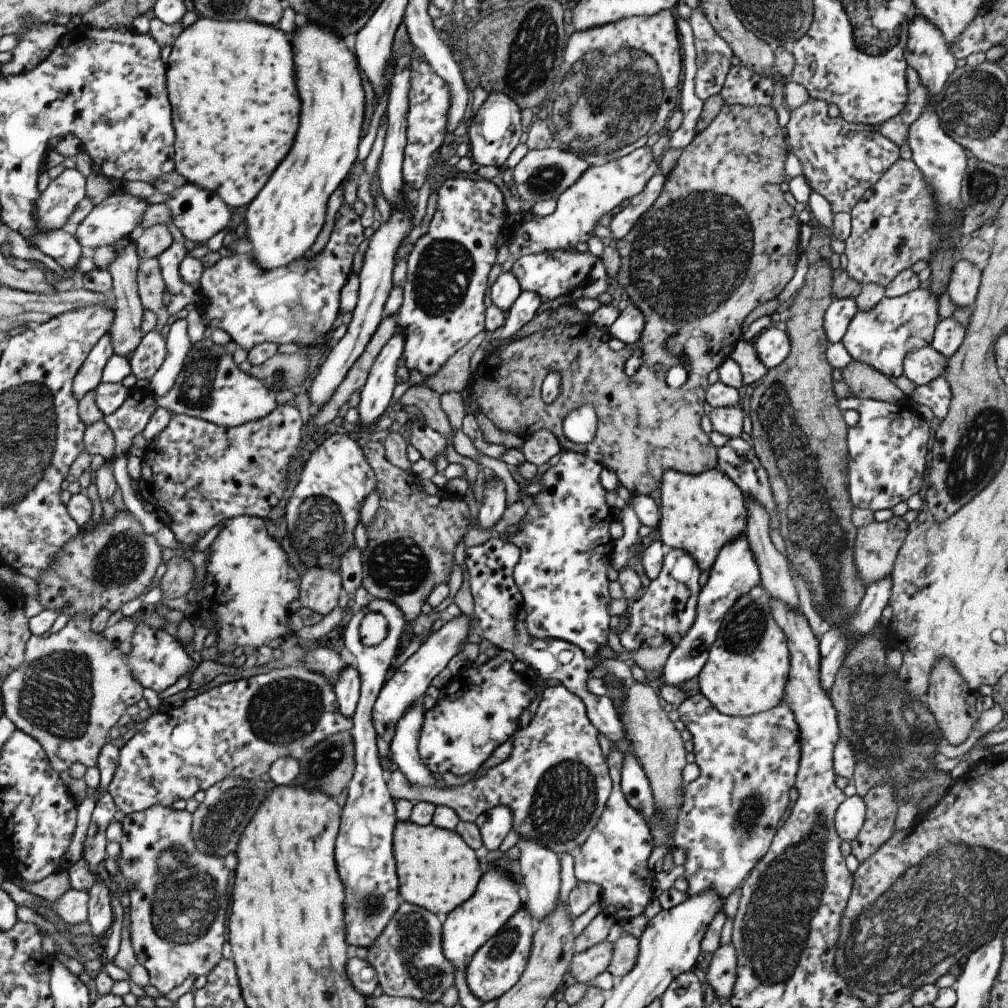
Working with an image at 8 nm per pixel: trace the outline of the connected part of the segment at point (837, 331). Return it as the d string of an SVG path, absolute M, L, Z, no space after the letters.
M833 298L823 316L823 331L828 343L841 341L849 322L857 312L853 298Z

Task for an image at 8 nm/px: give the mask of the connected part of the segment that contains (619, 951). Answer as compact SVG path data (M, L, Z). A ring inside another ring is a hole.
M622 933L611 944L611 960L605 971L611 975L613 985L619 984L619 980L633 968L638 954L638 939L629 934Z

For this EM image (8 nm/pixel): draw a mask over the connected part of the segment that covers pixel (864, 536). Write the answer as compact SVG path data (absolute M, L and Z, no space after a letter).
M892 516L887 521L872 521L865 527L856 528L855 541L852 547L852 561L857 574L857 580L866 589L869 584L890 576L897 557L897 552L908 532L908 523L899 516Z

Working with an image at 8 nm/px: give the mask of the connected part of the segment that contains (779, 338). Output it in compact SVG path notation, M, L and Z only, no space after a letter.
M770 327L762 330L752 342L759 362L768 370L778 366L789 354L791 342L785 330Z

